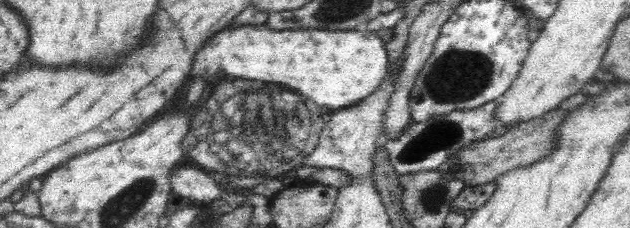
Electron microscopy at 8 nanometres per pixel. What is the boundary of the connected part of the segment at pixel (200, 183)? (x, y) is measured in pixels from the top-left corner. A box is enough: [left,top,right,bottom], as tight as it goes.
[170,167,225,203]

